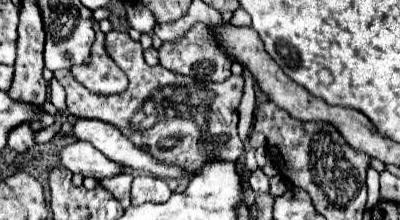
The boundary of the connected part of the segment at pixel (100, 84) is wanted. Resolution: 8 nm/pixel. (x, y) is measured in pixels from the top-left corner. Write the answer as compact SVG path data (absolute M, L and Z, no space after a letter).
M99 29L95 33L97 35L91 47L89 63L77 65L71 71L77 77L77 81L81 81L87 89L95 93L101 93L101 95L119 93L127 87L127 77L125 73L121 73L121 69L117 69L117 65L113 65L113 61L109 61L109 57L105 57L105 49L103 49L105 35Z

